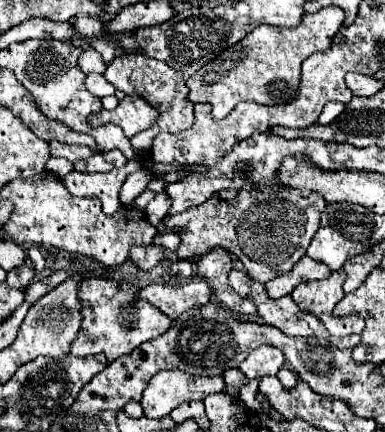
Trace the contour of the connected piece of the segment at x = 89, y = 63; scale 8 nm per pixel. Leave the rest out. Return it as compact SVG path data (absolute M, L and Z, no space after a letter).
M72 38L70 44L82 48L82 54L80 54L80 60L78 60L78 66L84 74L90 74L90 72L104 72L106 70L106 62L102 60L102 56L84 40L80 38Z

